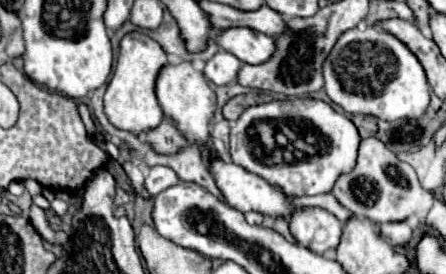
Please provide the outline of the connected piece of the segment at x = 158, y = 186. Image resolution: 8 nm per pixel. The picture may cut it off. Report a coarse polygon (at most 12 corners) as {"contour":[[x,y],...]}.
{"contour":[[154,166],[146,176],[150,194],[180,184],[168,166]]}

